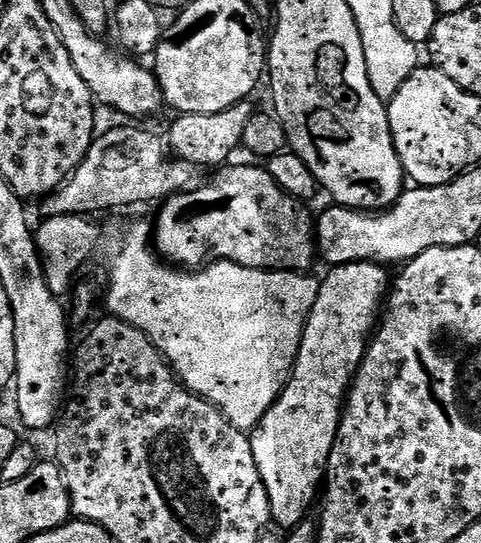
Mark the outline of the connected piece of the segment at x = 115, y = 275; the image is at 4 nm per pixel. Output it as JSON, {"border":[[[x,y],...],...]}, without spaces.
{"border":[[[136,222],[133,224],[132,227],[129,228],[128,231],[124,234],[124,243],[120,246],[120,251],[117,252],[116,255],[112,258],[112,267],[108,270],[108,310],[107,313],[114,318],[120,318],[123,322],[128,322],[134,328],[138,328],[141,330],[144,335],[148,337],[152,343],[154,343],[157,348],[160,349],[161,354],[163,354],[165,360],[168,362],[168,365],[172,367],[173,370],[176,372],[176,377],[183,382],[186,389],[191,390],[193,394],[197,394],[200,398],[206,399],[207,402],[210,404],[214,404],[220,411],[224,413],[226,416],[226,420],[233,426],[234,428],[238,428],[239,430],[243,430],[245,432],[251,432],[255,430],[257,424],[260,423],[262,420],[262,416],[266,416],[266,412],[268,411],[271,406],[276,402],[277,396],[279,396],[281,390],[284,389],[285,381],[292,369],[292,366],[296,362],[296,357],[298,356],[298,348],[300,347],[300,341],[302,340],[302,336],[304,335],[304,326],[308,323],[308,317],[310,316],[310,312],[314,308],[314,304],[316,303],[316,297],[318,296],[318,292],[320,291],[320,282],[317,279],[312,279],[308,277],[307,273],[300,272],[296,273],[291,270],[251,270],[250,268],[246,268],[245,266],[239,266],[236,262],[213,262],[211,266],[205,266],[195,272],[185,272],[183,269],[180,268],[173,268],[171,265],[165,264],[161,259],[158,257],[153,243],[150,239],[153,237],[154,230],[151,225],[148,226],[144,222]]]}

